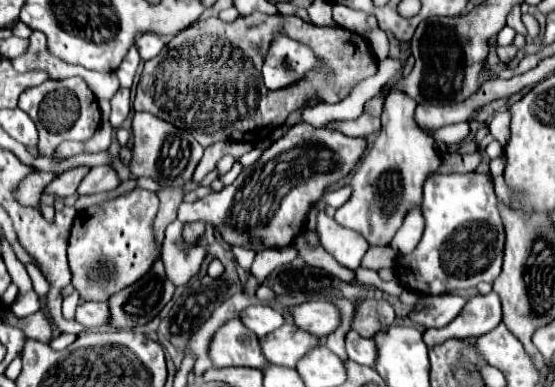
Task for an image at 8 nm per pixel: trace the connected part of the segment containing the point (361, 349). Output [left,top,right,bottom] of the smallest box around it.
[346,330,378,366]

